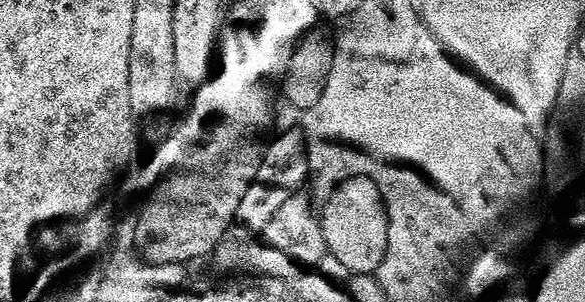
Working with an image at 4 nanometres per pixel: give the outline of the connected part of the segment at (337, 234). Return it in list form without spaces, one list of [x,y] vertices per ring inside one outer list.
[[[352,176],[326,195],[318,220],[326,253],[350,275],[374,275],[387,250],[387,216],[382,194],[366,176]]]

